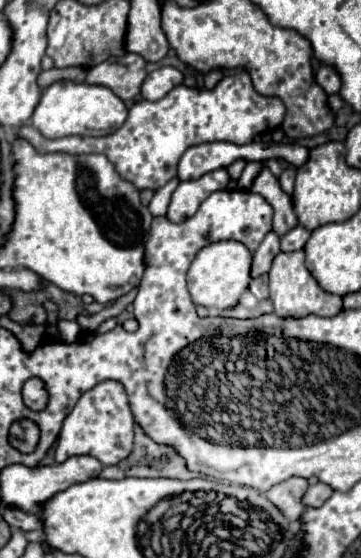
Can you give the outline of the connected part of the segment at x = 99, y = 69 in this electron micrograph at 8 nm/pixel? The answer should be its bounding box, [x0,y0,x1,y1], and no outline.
[85,54,145,100]

